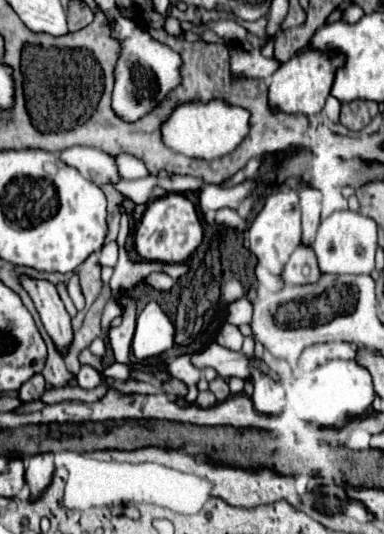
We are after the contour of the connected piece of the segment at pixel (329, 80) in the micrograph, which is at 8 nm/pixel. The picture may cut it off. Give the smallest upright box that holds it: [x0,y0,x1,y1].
[268,48,346,114]

